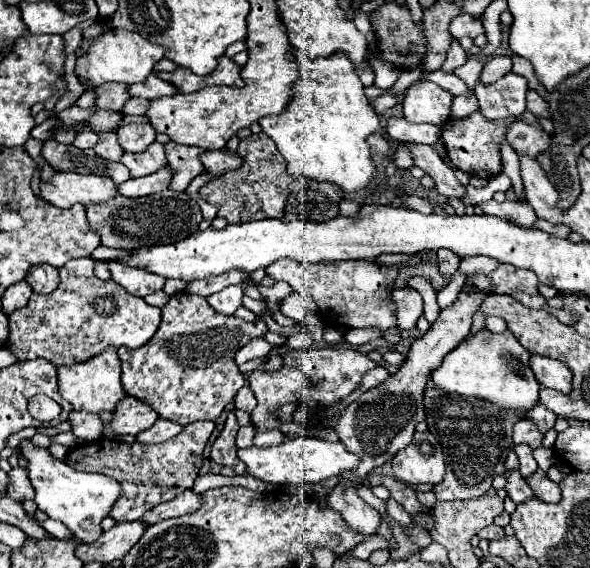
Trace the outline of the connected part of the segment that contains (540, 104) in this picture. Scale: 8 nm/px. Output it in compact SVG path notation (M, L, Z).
M529 89L527 91L527 109L533 113L533 115L537 115L537 117L551 117L551 111L549 111L549 103L545 103L545 99L537 93L537 91L533 91L533 89Z

